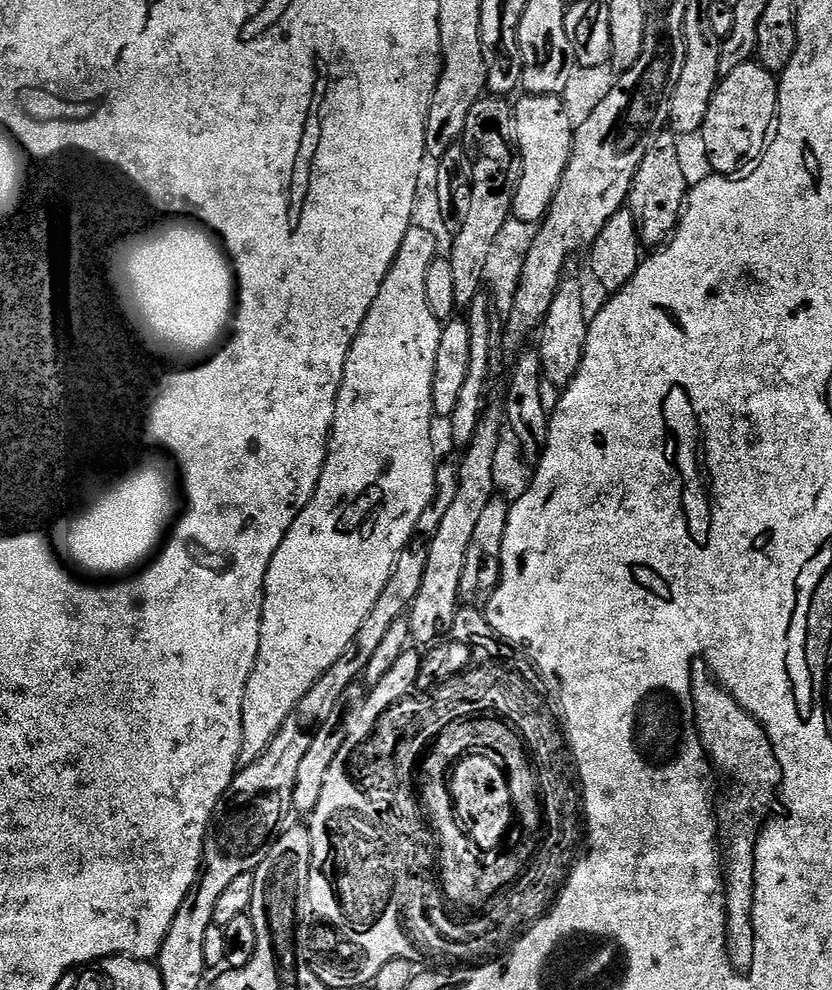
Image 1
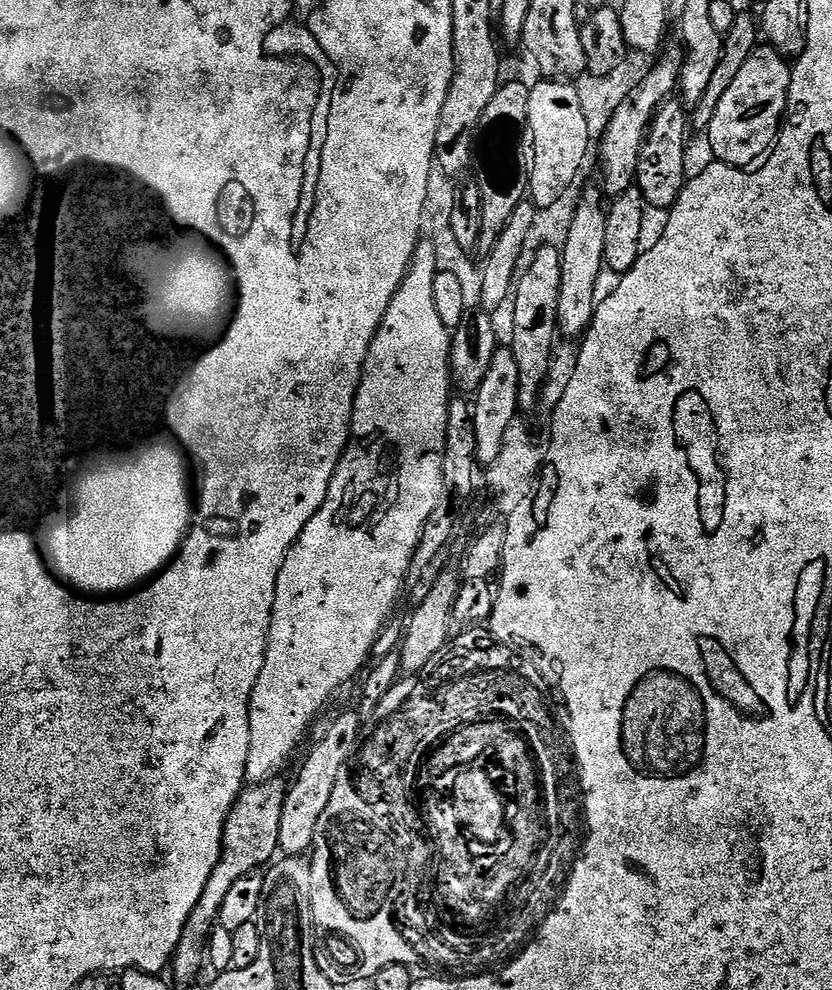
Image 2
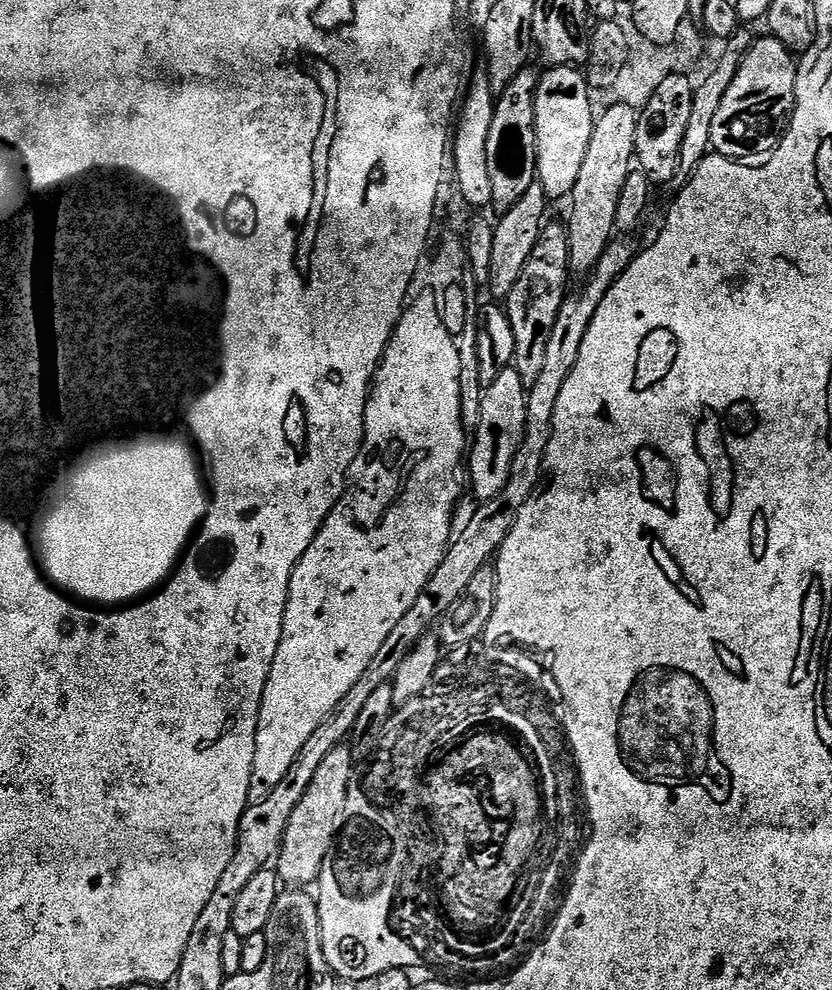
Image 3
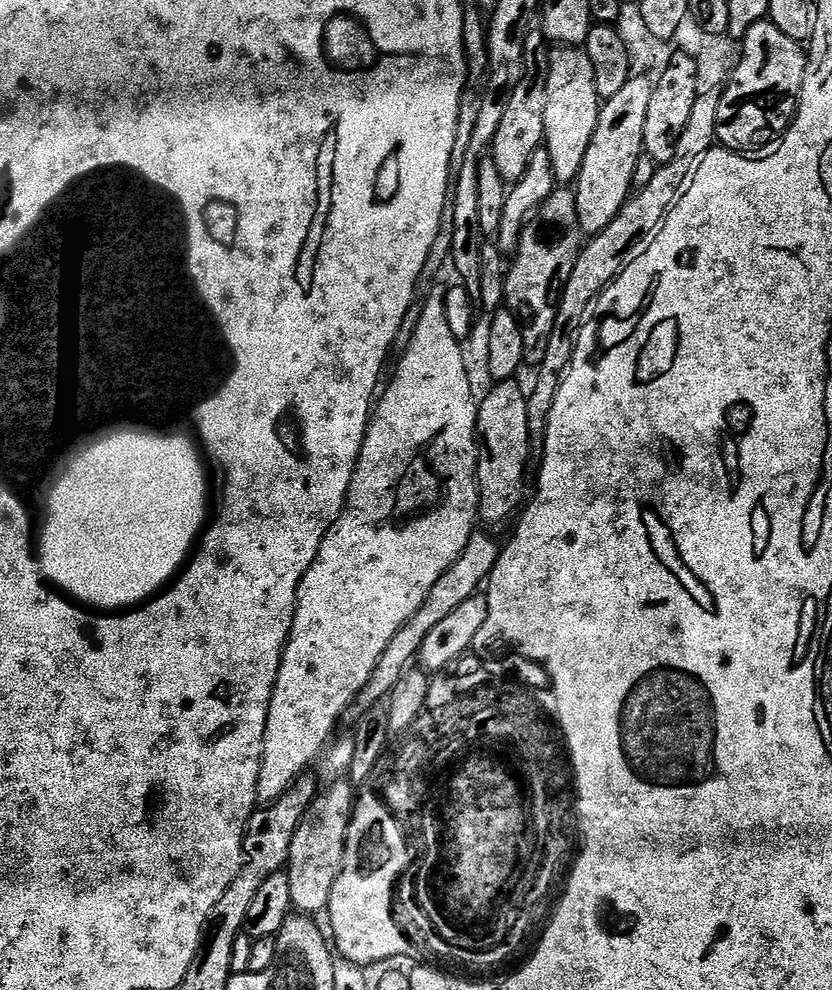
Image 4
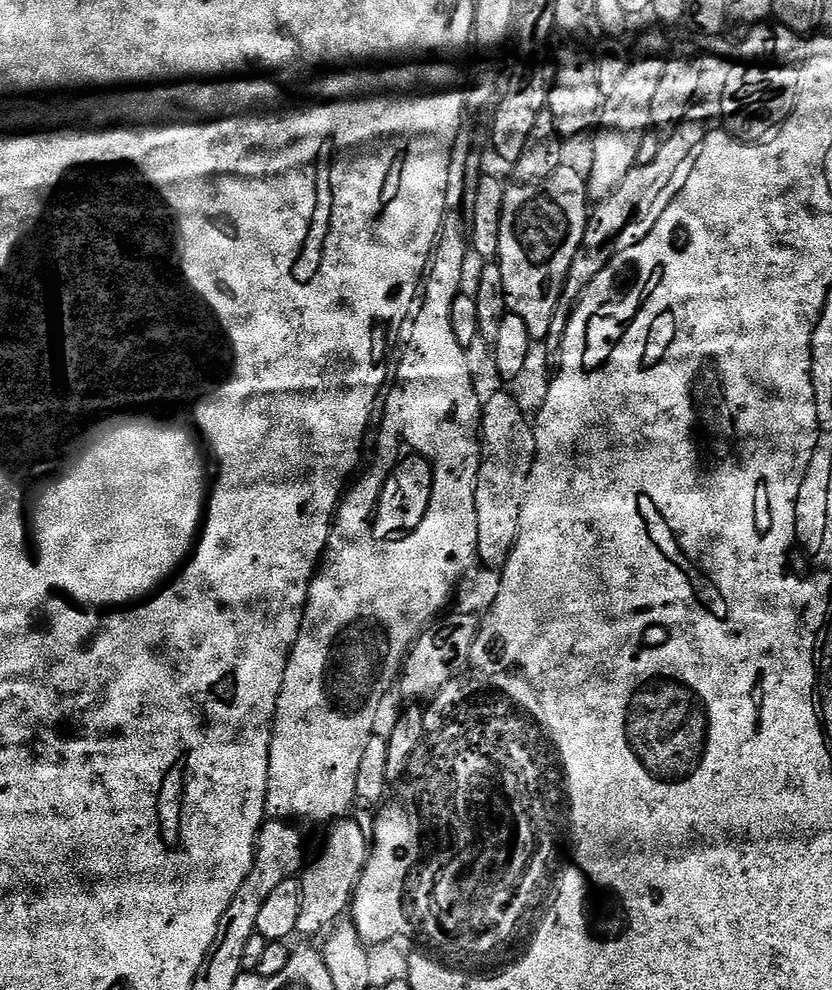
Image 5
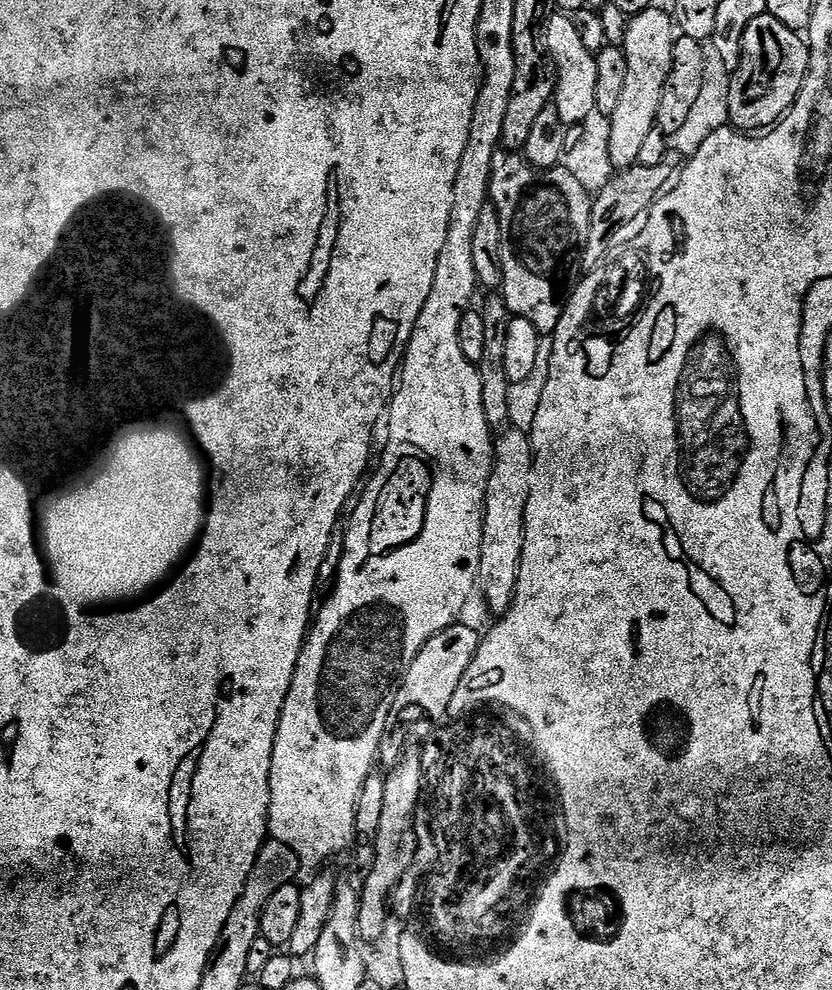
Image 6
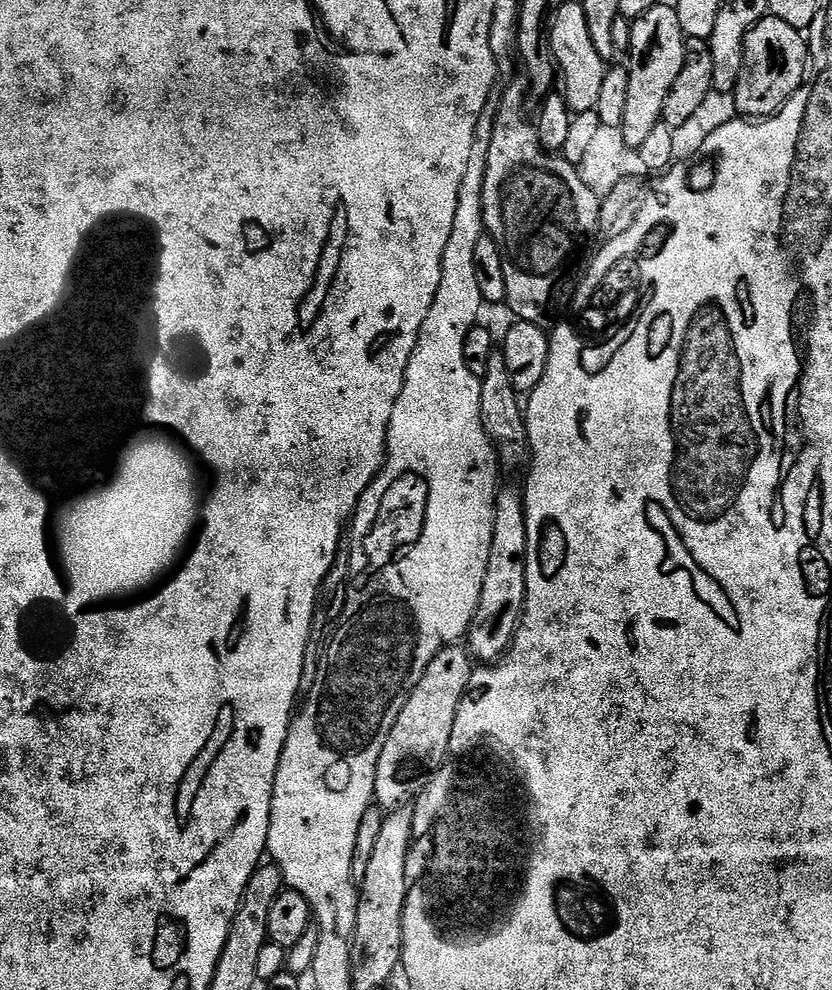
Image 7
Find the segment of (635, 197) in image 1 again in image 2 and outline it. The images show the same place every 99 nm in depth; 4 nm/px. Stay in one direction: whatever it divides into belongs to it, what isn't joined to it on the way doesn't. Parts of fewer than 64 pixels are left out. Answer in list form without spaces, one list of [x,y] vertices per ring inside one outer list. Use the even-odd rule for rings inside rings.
[[[676,98],[661,104],[651,124],[648,125],[648,134],[640,148],[634,184],[643,194],[644,203],[649,209],[671,209],[680,196],[680,191],[684,189],[686,179],[683,172],[683,152],[690,137],[690,116],[683,110],[685,111],[681,101]]]

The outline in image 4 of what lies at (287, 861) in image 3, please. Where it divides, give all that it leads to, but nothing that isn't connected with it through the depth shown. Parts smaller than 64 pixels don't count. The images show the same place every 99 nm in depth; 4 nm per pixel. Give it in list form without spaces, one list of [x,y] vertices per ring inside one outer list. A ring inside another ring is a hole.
[[[347,779],[336,780],[321,791],[306,810],[298,830],[294,830],[294,842],[290,842],[290,854],[286,875],[290,884],[293,909],[300,914],[323,913],[328,907],[330,890],[344,864],[344,849],[348,846],[348,829],[354,815],[353,785]]]

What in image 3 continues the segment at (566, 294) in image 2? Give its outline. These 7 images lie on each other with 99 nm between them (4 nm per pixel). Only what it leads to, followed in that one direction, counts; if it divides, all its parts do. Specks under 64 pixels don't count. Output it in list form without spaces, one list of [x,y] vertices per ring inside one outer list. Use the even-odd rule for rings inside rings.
[[[612,102],[601,116],[599,113],[595,117],[590,146],[586,146],[586,159],[582,162],[578,182],[574,182],[570,197],[572,213],[569,214],[568,220],[566,219],[568,266],[573,273],[591,273],[614,239],[618,198],[622,194],[622,186],[626,186],[630,165],[636,155],[637,115],[637,109],[631,108],[630,105]]]

